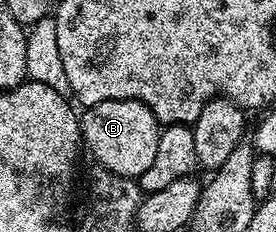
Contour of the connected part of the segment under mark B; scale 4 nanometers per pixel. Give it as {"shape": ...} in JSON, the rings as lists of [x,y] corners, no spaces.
{"shape":[[[103,101],[83,112],[82,141],[101,170],[121,179],[139,179],[142,171],[154,163],[162,126],[150,107],[140,101]]]}

